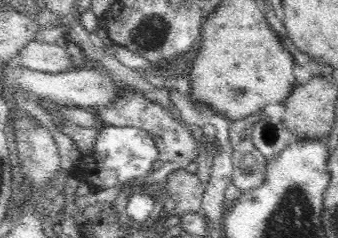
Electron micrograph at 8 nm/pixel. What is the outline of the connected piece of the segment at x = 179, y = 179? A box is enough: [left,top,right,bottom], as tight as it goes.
[159,170,205,219]

